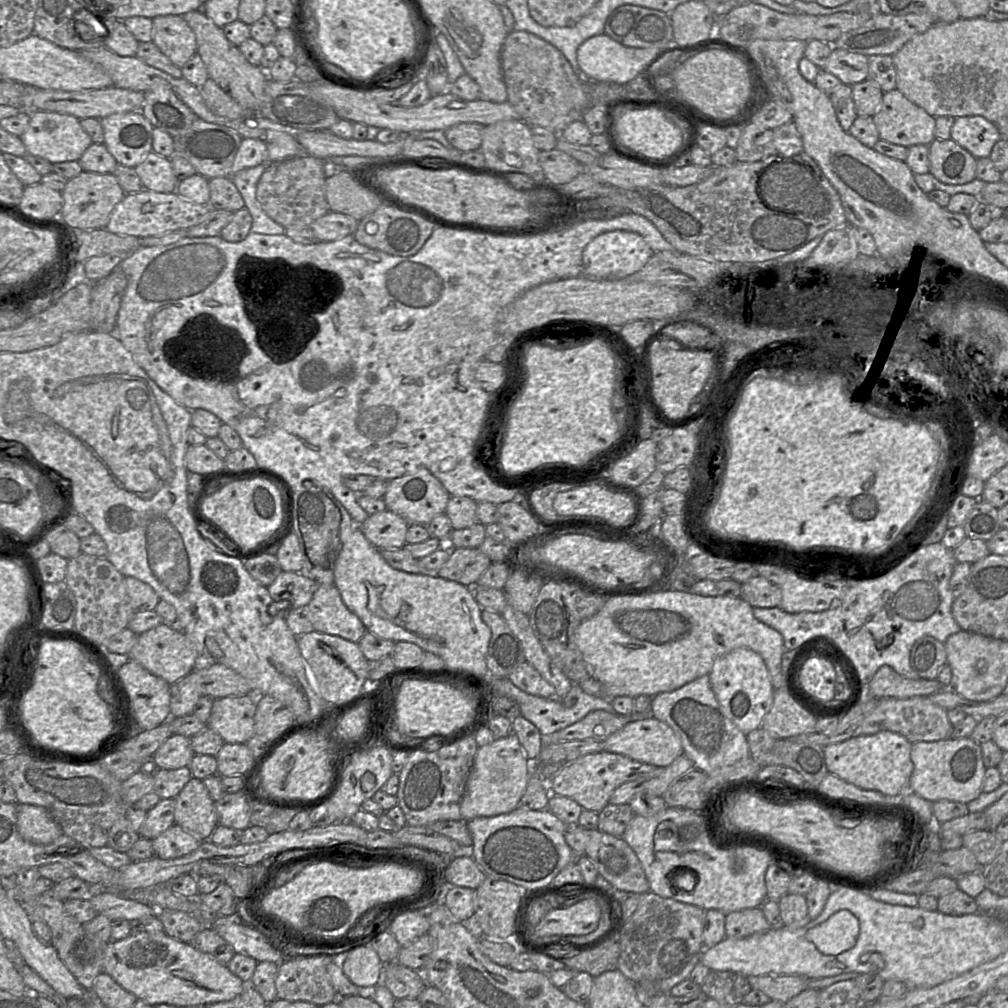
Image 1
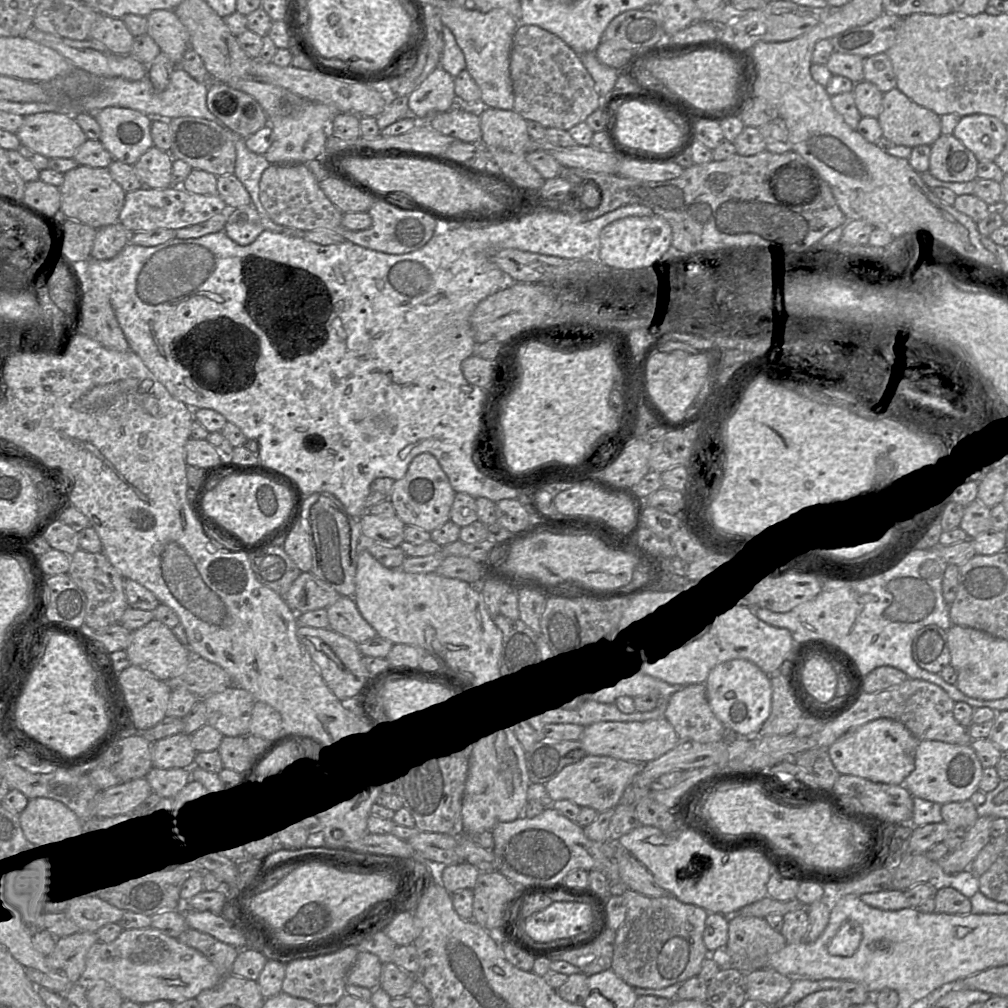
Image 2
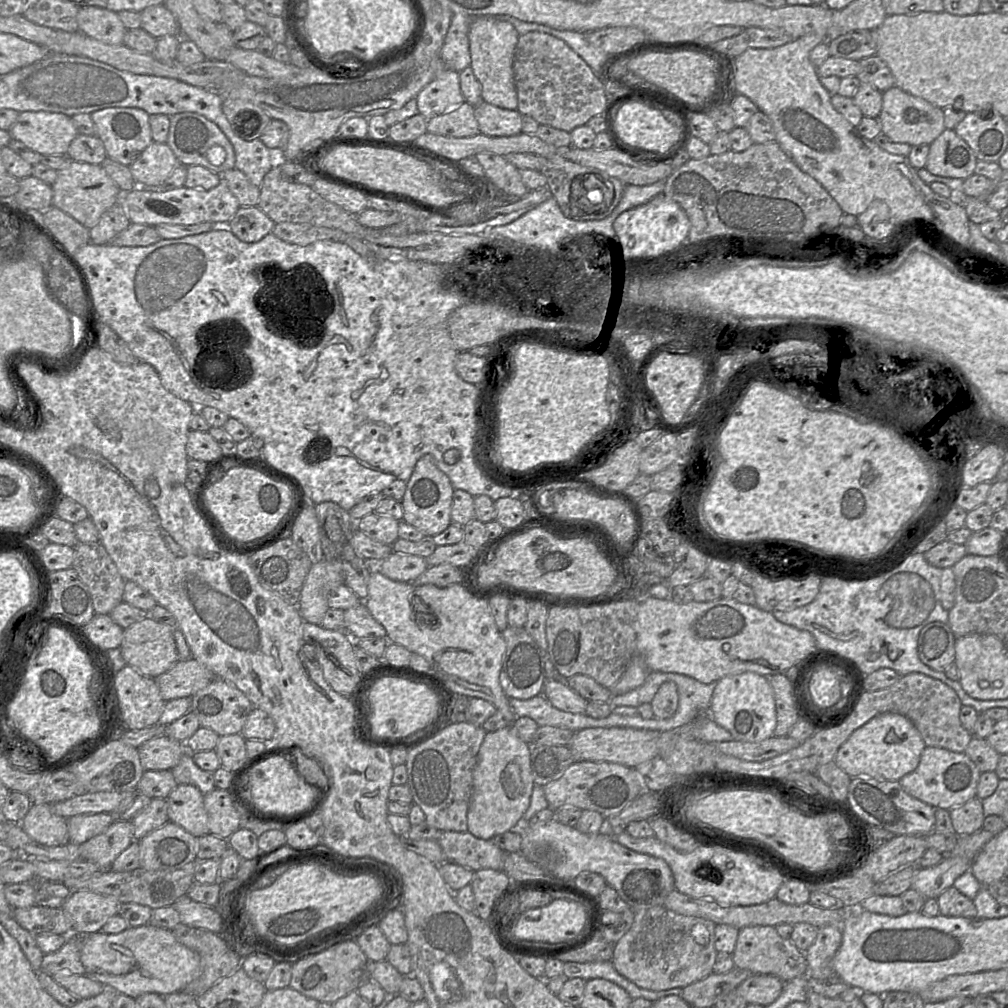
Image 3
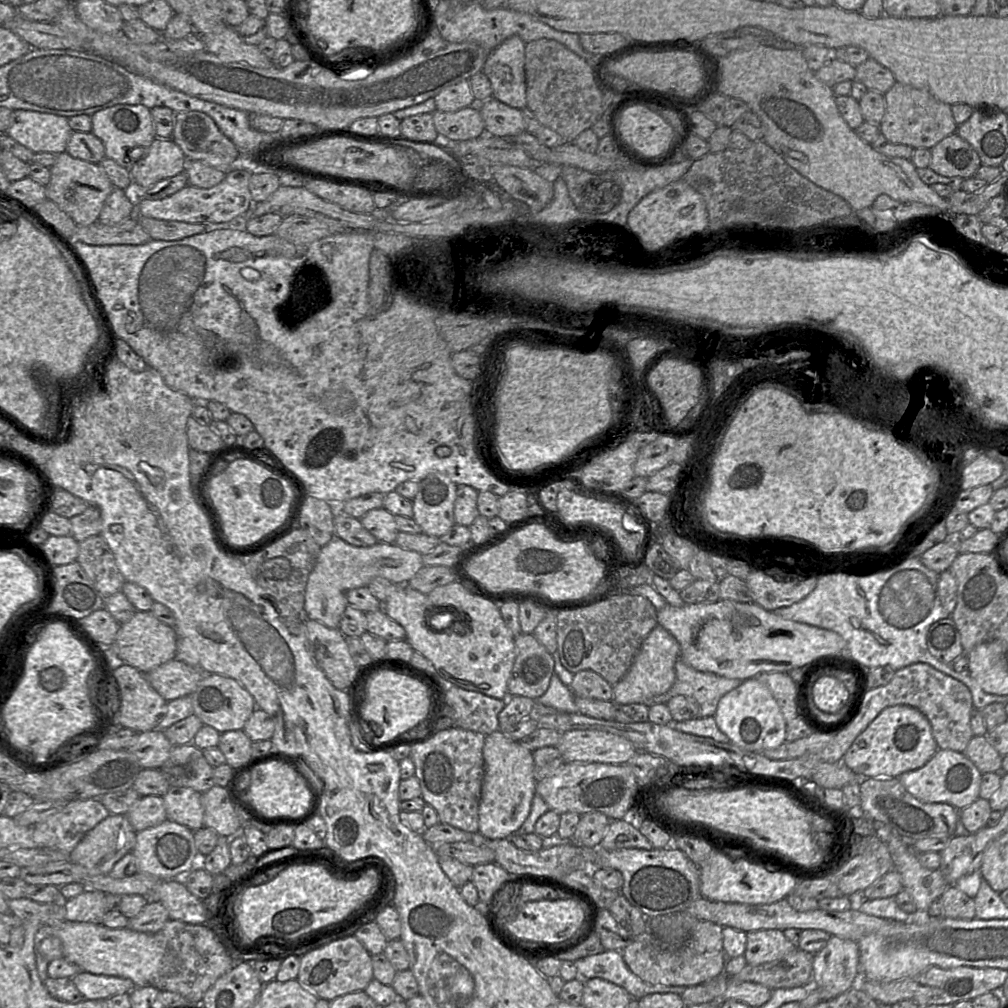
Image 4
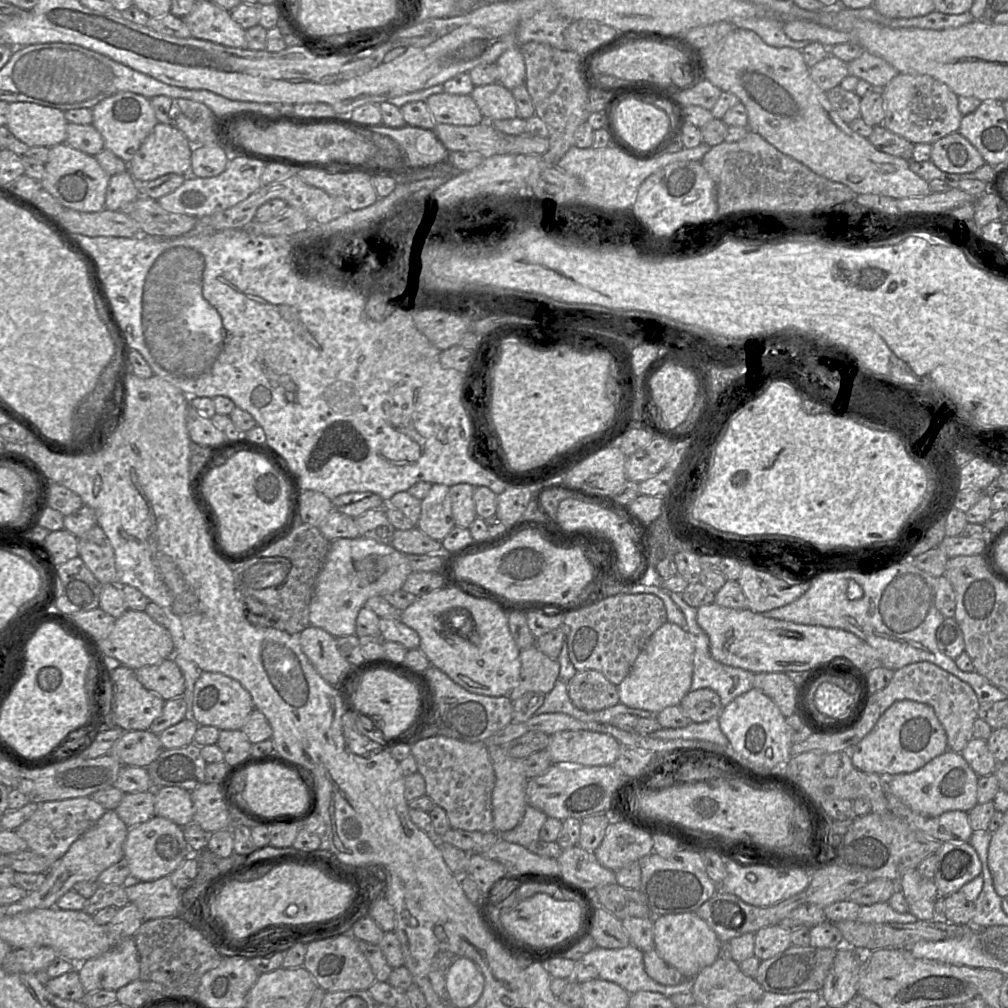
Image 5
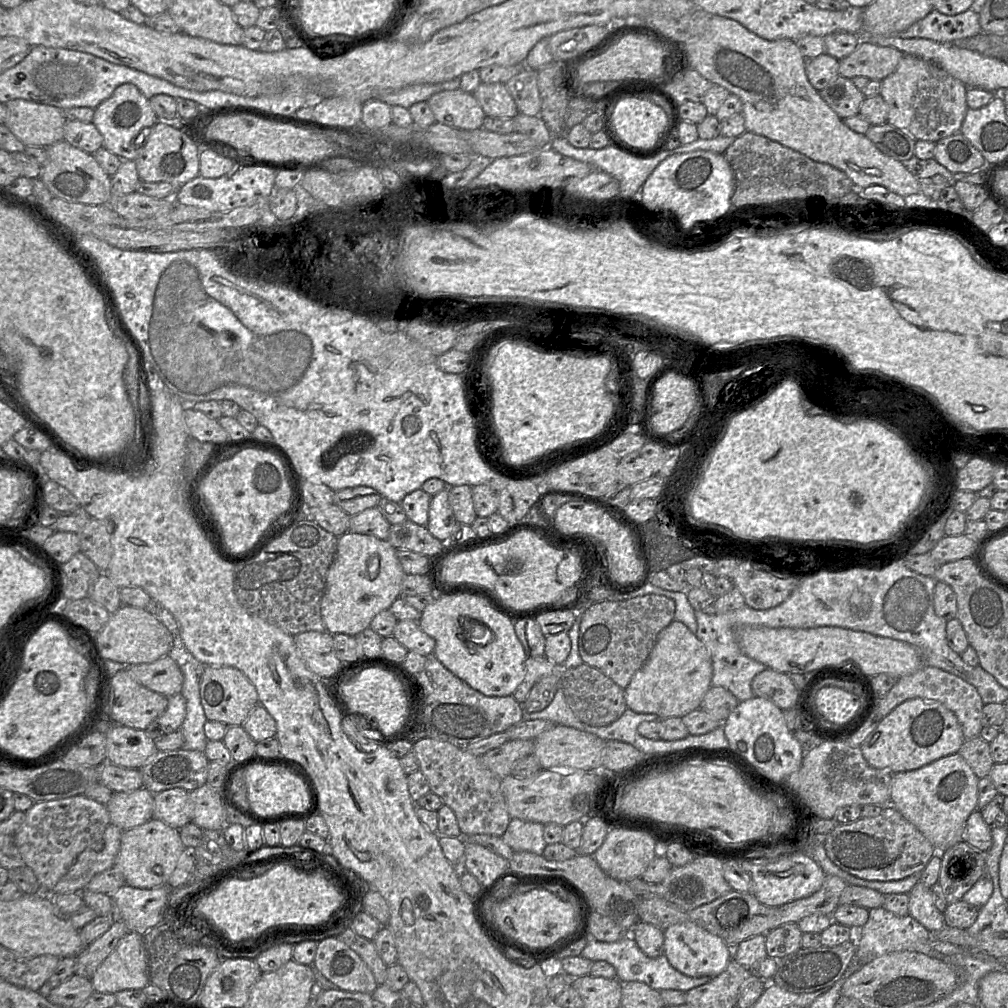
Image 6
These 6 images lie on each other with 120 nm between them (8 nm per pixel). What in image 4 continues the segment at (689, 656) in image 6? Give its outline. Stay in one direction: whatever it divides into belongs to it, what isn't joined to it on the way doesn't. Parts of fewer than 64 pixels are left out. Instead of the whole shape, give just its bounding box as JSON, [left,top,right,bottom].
[613,624,680,705]

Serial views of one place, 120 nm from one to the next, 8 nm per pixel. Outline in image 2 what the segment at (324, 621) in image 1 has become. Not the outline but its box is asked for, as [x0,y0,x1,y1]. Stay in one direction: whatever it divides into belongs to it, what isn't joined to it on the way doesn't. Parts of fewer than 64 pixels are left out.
[326,596,377,644]

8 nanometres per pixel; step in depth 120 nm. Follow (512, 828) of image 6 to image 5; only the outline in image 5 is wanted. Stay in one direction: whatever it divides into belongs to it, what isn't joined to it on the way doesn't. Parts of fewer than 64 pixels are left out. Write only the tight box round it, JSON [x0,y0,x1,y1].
[497,805,548,848]

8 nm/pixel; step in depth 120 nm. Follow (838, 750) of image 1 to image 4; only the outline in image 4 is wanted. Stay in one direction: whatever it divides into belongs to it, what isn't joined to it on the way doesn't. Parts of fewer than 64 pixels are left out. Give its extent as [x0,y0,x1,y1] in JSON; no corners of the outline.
[842,705,938,778]

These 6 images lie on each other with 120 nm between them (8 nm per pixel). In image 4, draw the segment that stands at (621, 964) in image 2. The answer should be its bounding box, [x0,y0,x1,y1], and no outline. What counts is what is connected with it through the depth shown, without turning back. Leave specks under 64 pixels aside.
[621,920,727,986]

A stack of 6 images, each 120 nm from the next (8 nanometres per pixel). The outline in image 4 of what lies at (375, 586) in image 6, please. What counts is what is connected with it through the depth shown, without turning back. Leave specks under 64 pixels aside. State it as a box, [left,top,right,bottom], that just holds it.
[304,536,423,629]

